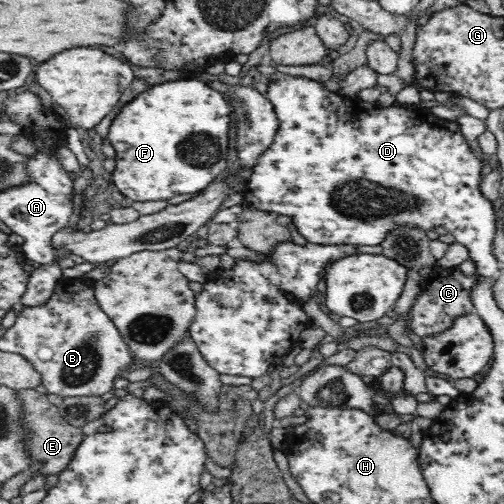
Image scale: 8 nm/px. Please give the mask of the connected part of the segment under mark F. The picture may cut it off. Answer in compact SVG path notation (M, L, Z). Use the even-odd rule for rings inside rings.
M194 77L179 78L176 80L168 80L157 84L149 85L146 92L138 94L138 98L132 98L118 111L116 118L112 121L105 140L112 146L115 152L114 160L116 166L110 174L110 181L116 187L116 190L123 194L126 199L132 202L154 202L168 201L175 196L183 194L194 194L204 191L215 179L219 179L225 174L226 162L228 162L228 132L230 132L230 112L232 112L232 103L226 100L226 96L218 90L210 87L204 81L200 81Z

